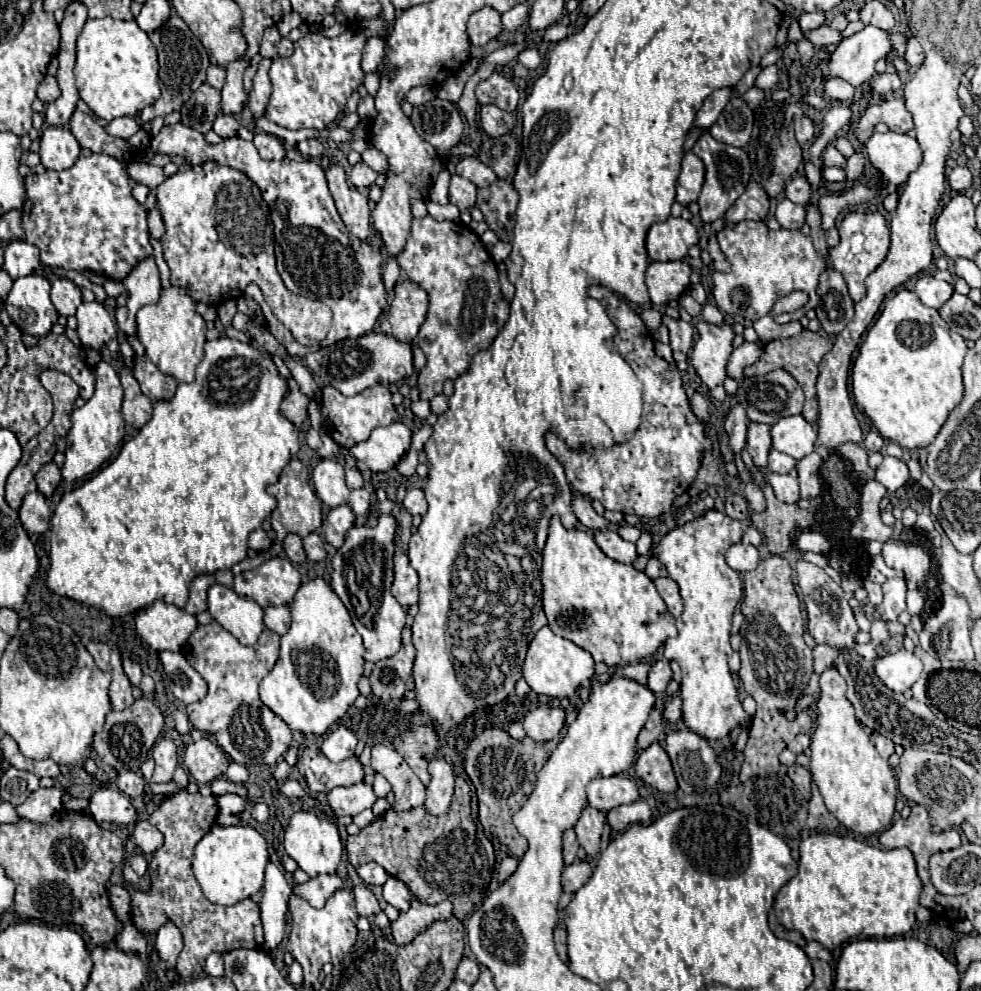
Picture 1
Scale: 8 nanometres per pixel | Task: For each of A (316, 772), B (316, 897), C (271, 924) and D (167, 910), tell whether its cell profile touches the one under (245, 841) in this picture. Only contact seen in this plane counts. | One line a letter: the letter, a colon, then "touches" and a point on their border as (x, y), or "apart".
A: apart
B: apart
C: touches (264, 872)
D: touches (198, 882)

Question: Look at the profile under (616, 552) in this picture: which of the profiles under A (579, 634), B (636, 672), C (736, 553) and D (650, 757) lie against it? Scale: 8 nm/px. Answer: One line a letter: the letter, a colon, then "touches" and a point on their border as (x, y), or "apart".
A: touches (606, 554)
B: apart
C: apart
D: apart

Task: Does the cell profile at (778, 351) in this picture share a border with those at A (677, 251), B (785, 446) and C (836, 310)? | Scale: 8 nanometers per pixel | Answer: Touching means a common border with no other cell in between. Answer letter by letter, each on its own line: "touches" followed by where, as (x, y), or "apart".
A: apart
B: touches (807, 421)
C: touches (826, 334)

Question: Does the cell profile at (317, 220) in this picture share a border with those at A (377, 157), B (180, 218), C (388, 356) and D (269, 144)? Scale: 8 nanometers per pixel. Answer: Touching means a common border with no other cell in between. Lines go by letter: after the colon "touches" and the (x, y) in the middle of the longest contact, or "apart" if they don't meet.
A: apart
B: touches (273, 239)
C: touches (347, 338)
D: touches (260, 155)

